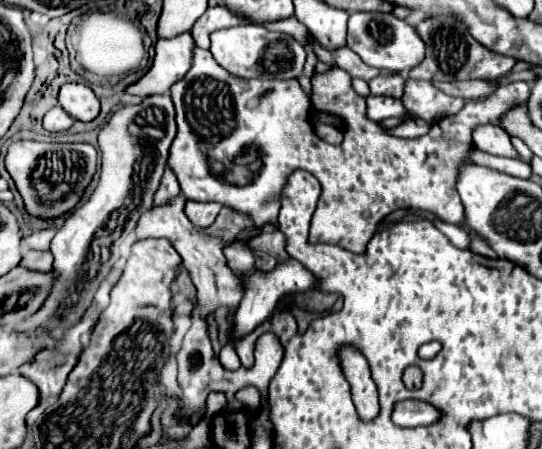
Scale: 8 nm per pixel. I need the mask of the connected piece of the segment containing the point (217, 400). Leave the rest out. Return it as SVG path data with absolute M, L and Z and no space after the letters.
M211 392L209 398L207 398L207 408L205 408L205 412L207 412L207 416L213 416L213 414L221 412L225 406L227 406L225 396L221 396L221 392Z

